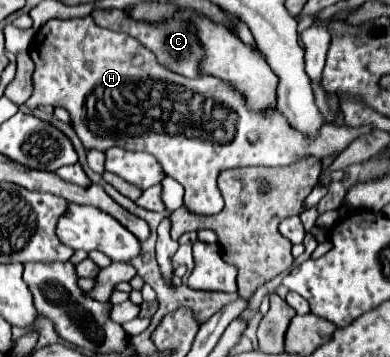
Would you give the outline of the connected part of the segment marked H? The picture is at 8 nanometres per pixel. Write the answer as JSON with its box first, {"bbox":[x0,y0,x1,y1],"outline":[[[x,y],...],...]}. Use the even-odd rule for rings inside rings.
{"bbox":[25,16,372,214],"outline":[[[91,16],[71,18],[71,20],[49,20],[35,34],[29,56],[35,62],[33,72],[33,94],[25,102],[27,108],[37,106],[61,106],[69,112],[71,124],[87,150],[105,150],[111,146],[121,146],[125,150],[141,150],[153,154],[167,176],[175,178],[185,188],[183,204],[195,214],[217,214],[223,208],[223,198],[217,188],[217,176],[221,170],[237,166],[285,166],[295,162],[305,154],[317,158],[337,154],[347,148],[353,138],[372,131],[369,125],[358,128],[325,124],[317,138],[305,140],[301,134],[293,132],[285,118],[275,110],[251,112],[247,108],[247,98],[241,96],[235,86],[219,78],[185,78],[161,68],[153,54],[129,34],[119,34],[113,30],[99,28]]]}

